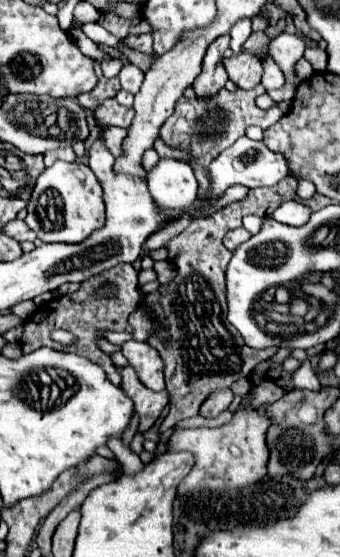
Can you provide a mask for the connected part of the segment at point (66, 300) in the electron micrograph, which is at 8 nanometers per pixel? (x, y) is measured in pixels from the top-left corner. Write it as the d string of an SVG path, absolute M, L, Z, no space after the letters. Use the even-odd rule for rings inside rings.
M121 263L97 277L91 277L87 281L81 283L81 289L77 293L71 295L63 295L57 299L51 299L47 305L43 305L41 309L37 309L37 313L33 317L29 317L25 321L25 331L21 337L21 347L23 353L31 353L39 347L53 347L55 349L55 341L51 339L51 331L53 329L67 329L73 335L77 335L77 343L71 347L63 347L67 353L75 353L75 355L83 355L87 359L91 359L93 363L101 365L107 373L107 379L119 387L121 379L119 379L119 371L113 365L111 357L107 353L103 353L97 347L97 339L105 333L105 331L127 331L131 333L131 325L127 323L127 315L131 315L131 311L135 311L135 307L139 307L139 303L143 303L143 295L139 291L139 283L137 283L137 271L133 269L133 265L129 263ZM111 283L115 287L115 295L107 297L103 293L99 293L99 289Z

